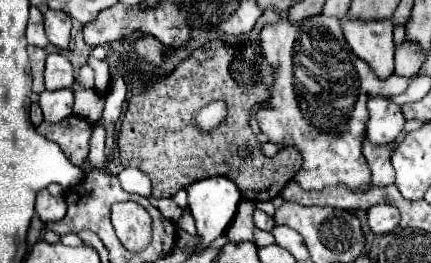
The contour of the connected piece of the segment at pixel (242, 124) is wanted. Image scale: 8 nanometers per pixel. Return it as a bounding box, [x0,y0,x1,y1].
[118,39,302,203]

